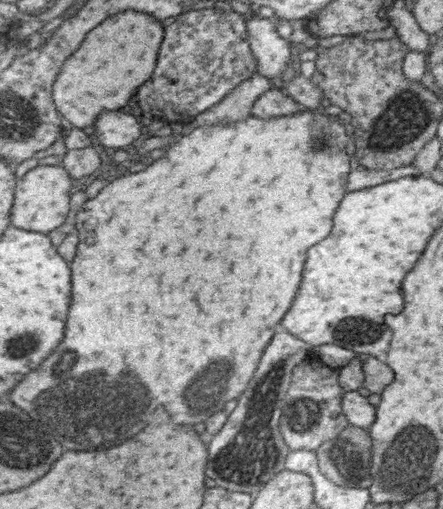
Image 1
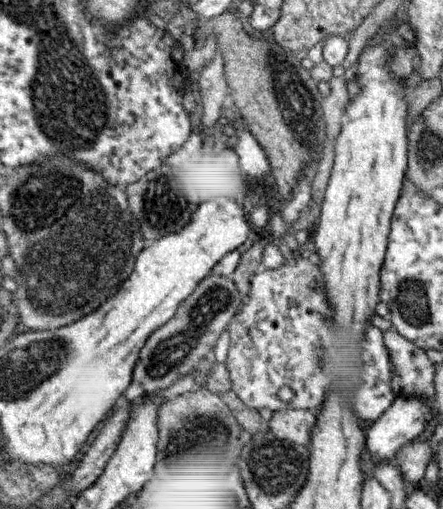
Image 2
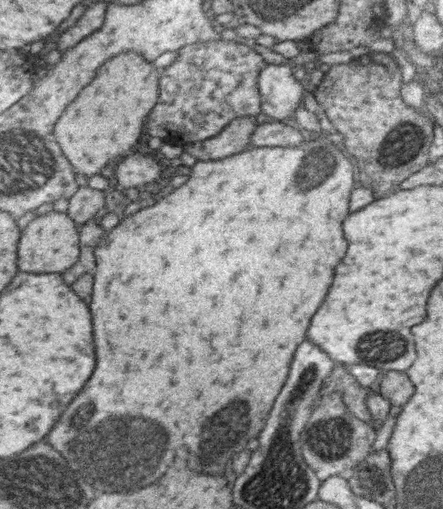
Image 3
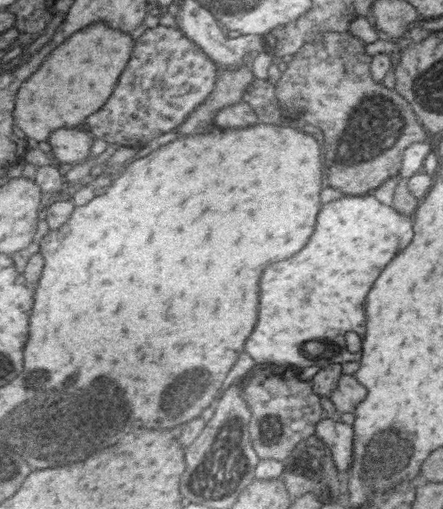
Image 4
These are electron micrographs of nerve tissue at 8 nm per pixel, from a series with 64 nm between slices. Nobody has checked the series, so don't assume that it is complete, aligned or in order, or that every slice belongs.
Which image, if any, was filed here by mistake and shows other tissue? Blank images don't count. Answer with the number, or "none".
2

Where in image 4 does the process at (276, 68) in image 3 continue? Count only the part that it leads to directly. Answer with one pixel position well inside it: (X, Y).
(199, 24)

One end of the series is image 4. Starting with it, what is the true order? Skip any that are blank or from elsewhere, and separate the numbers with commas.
4, 1, 3

